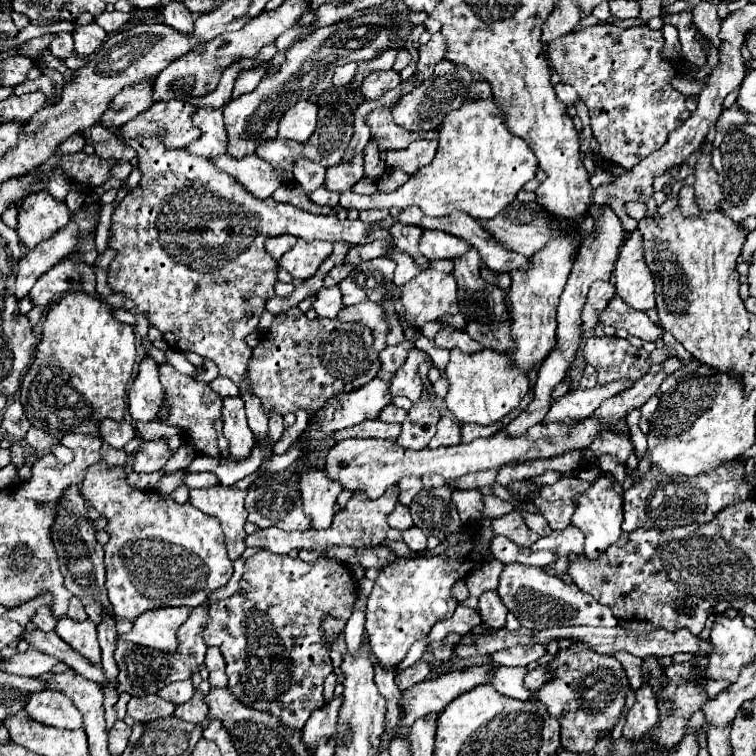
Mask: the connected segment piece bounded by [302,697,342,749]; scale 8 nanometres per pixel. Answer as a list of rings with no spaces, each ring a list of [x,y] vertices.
[[[332,697],[324,707],[320,707],[310,715],[310,719],[304,725],[304,737],[302,737],[306,745],[316,749],[320,737],[336,735],[340,705],[342,705],[342,697]]]

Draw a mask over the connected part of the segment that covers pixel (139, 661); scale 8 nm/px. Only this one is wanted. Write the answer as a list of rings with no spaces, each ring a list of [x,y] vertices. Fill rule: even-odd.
[[[198,607],[190,613],[188,621],[182,625],[180,635],[196,635],[196,647],[194,647],[194,639],[184,639],[180,637],[180,647],[170,655],[170,653],[158,653],[156,649],[142,649],[140,645],[130,645],[128,641],[118,641],[114,659],[116,665],[120,669],[118,675],[118,683],[120,683],[120,691],[128,693],[132,697],[144,697],[144,695],[152,695],[158,693],[162,687],[174,683],[174,681],[184,681],[190,679],[190,673],[200,671],[200,667],[204,665],[204,653],[206,653],[206,645],[202,641],[202,625],[206,625],[206,607]]]

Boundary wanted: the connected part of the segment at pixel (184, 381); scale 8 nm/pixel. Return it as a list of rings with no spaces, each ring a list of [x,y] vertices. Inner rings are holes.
[[[162,363],[160,365],[160,383],[166,389],[166,399],[170,401],[170,417],[166,417],[164,423],[178,425],[184,431],[184,441],[188,445],[194,445],[194,449],[200,455],[216,457],[218,455],[218,433],[214,429],[214,421],[220,419],[222,397],[218,393],[214,393],[208,387],[208,383],[198,383],[192,377],[178,373],[168,363]]]

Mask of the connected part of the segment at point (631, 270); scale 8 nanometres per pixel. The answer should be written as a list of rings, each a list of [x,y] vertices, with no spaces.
[[[636,231],[622,245],[614,269],[614,287],[616,287],[616,295],[622,301],[626,301],[630,307],[638,311],[648,311],[654,307],[654,299],[656,299],[654,279],[650,277],[650,269],[646,267],[646,263],[640,259],[640,251],[642,251],[642,235],[640,231]]]

